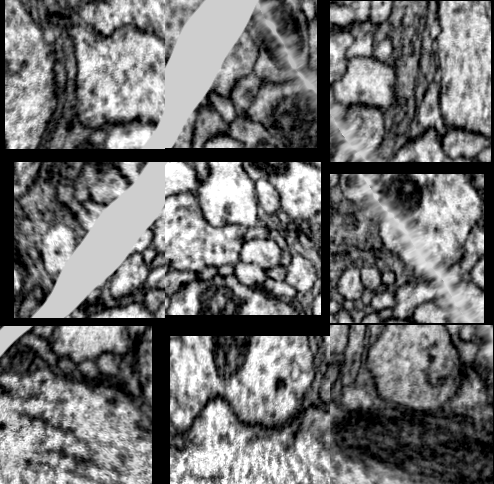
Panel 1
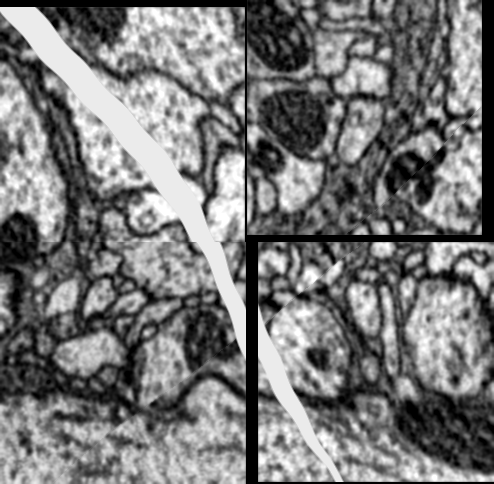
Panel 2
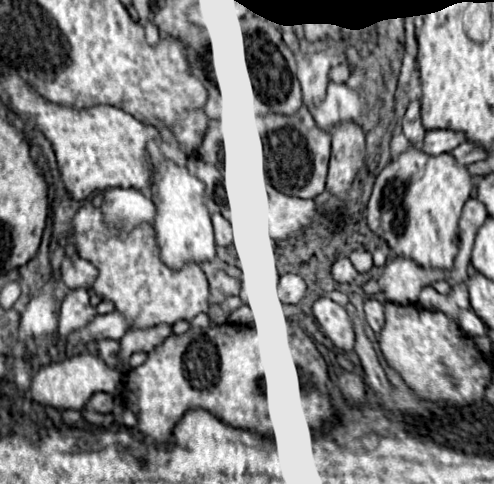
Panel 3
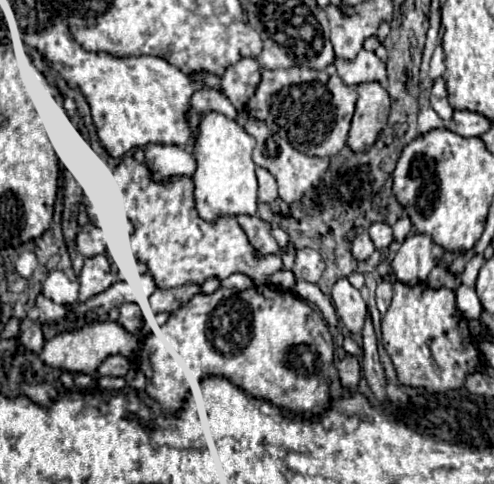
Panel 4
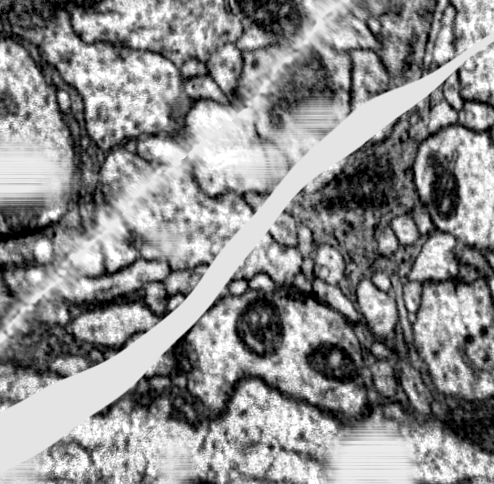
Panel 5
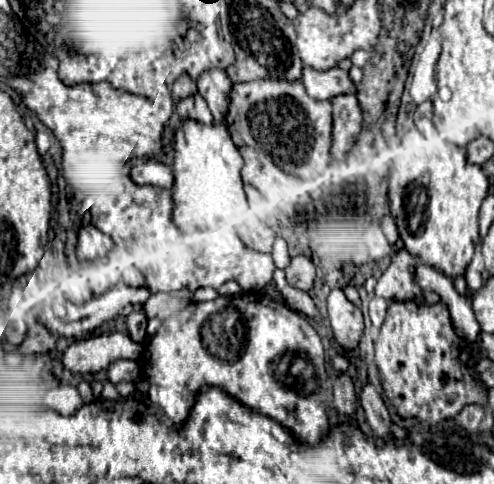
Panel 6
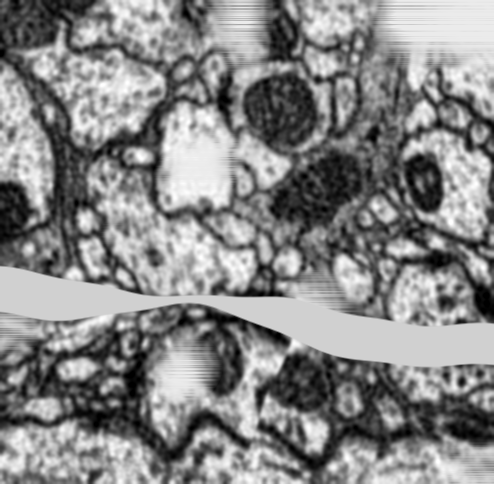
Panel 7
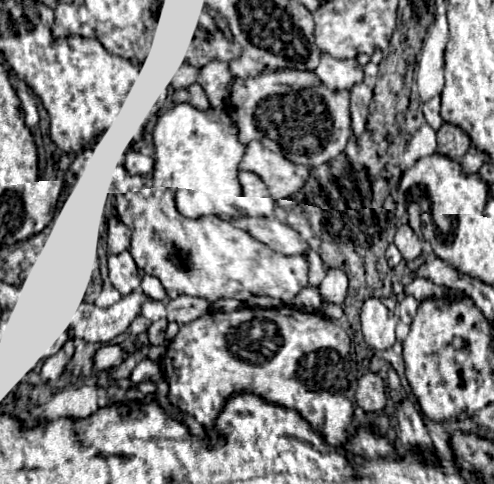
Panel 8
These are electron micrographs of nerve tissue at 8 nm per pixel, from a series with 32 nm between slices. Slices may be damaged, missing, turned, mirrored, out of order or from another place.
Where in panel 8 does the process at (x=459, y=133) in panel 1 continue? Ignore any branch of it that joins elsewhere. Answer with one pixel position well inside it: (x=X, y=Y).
(x=453, y=143)

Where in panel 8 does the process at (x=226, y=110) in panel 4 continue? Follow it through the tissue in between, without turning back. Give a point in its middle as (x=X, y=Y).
(x=193, y=94)

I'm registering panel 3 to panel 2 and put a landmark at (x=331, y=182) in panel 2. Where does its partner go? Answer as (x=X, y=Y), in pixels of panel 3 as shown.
(x=323, y=215)

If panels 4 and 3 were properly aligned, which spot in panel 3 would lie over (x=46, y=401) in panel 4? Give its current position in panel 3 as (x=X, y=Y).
(x=37, y=441)

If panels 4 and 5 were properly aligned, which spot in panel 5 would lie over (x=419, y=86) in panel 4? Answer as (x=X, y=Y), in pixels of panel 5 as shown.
(x=424, y=67)

